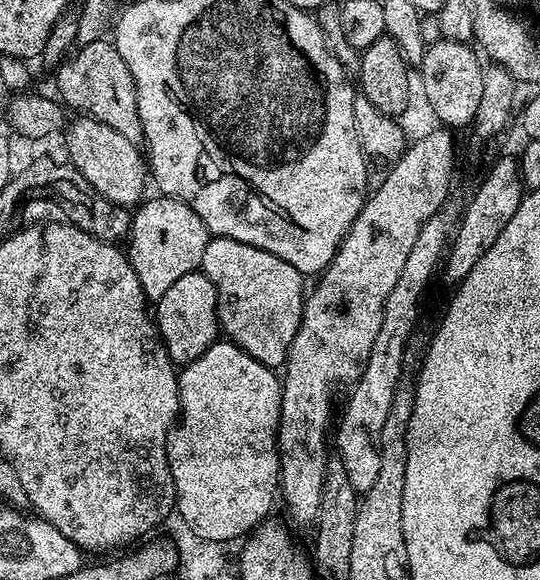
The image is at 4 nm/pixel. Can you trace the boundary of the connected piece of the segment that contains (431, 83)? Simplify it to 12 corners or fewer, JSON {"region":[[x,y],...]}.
{"region":[[441,38],[420,63],[426,94],[448,128],[470,126],[483,61]]}

